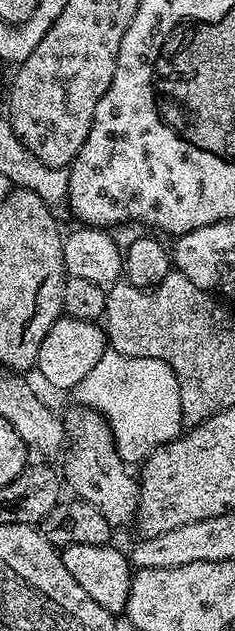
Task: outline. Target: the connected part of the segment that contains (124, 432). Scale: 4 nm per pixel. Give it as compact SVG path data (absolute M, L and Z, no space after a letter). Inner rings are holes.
M107 349L96 364L96 376L89 374L77 386L76 395L83 407L97 412L114 434L118 455L127 464L141 464L157 446L178 437L184 430L176 376L168 364L155 358L129 358ZM109 370L122 370L109 374Z

